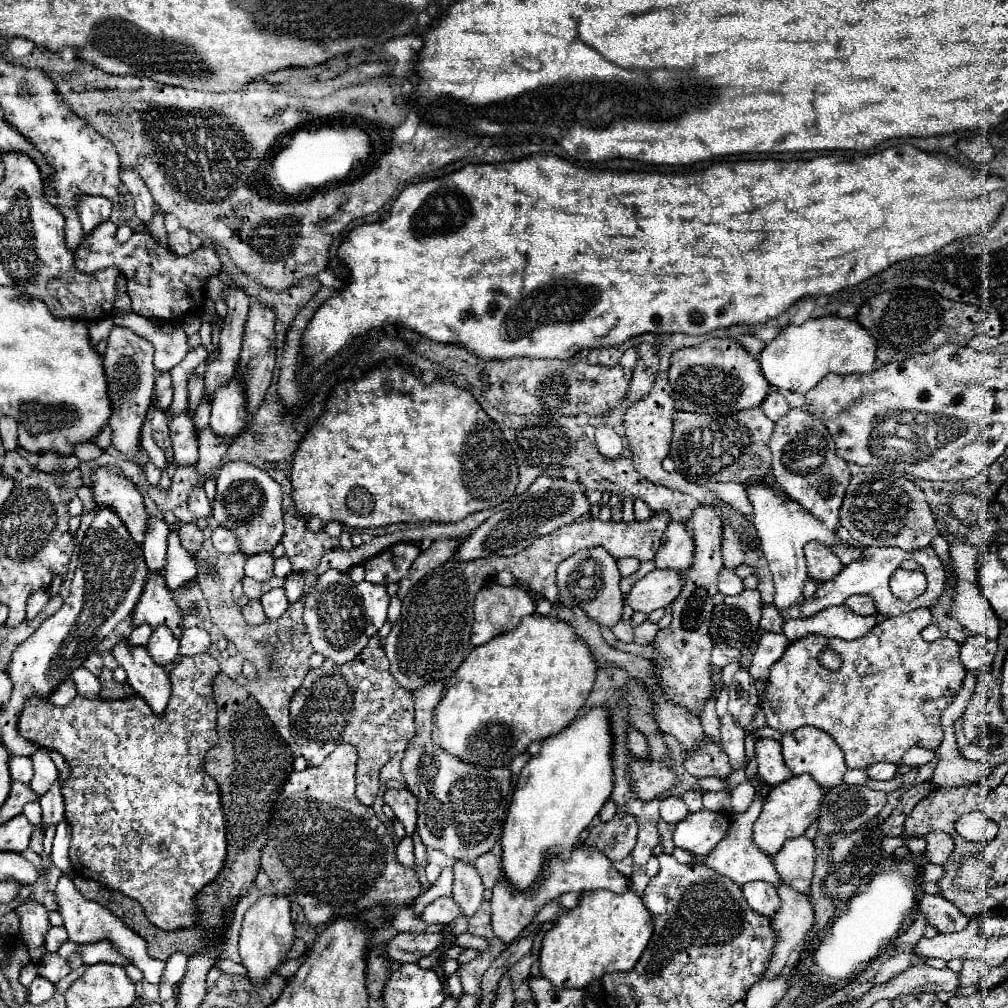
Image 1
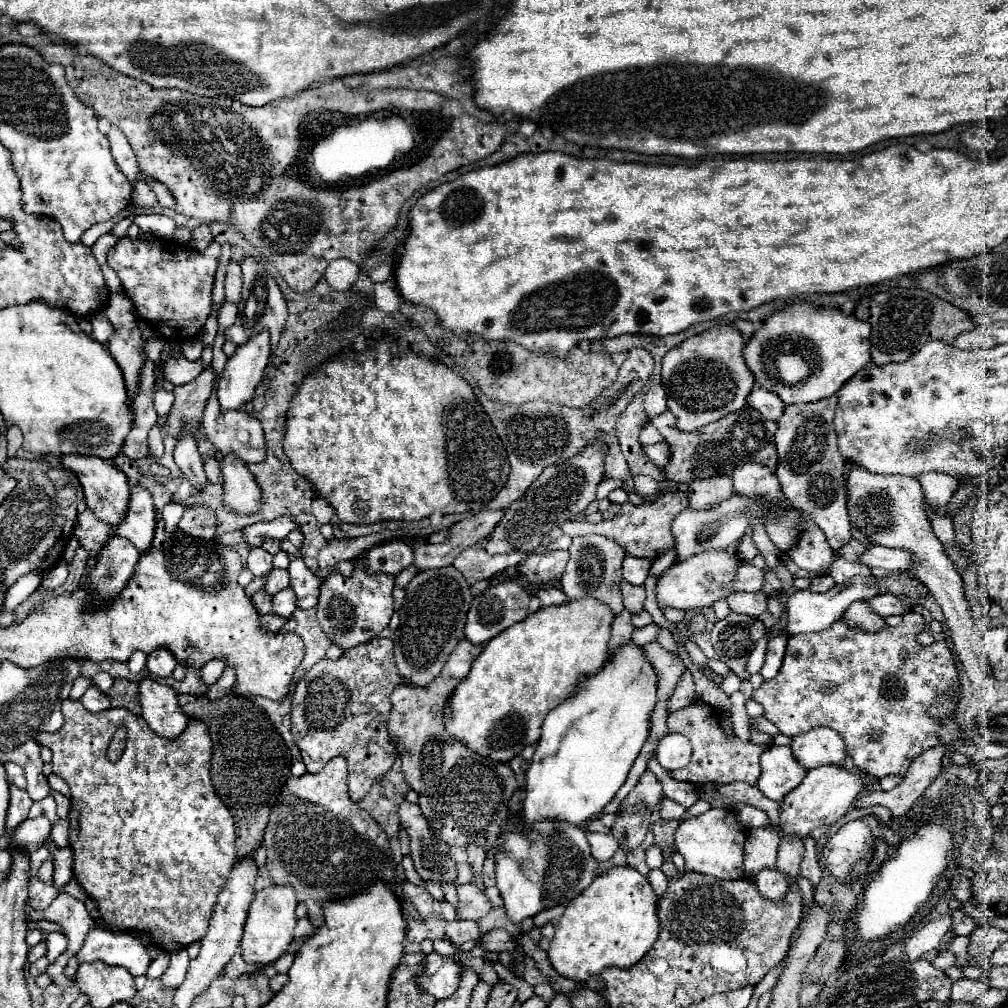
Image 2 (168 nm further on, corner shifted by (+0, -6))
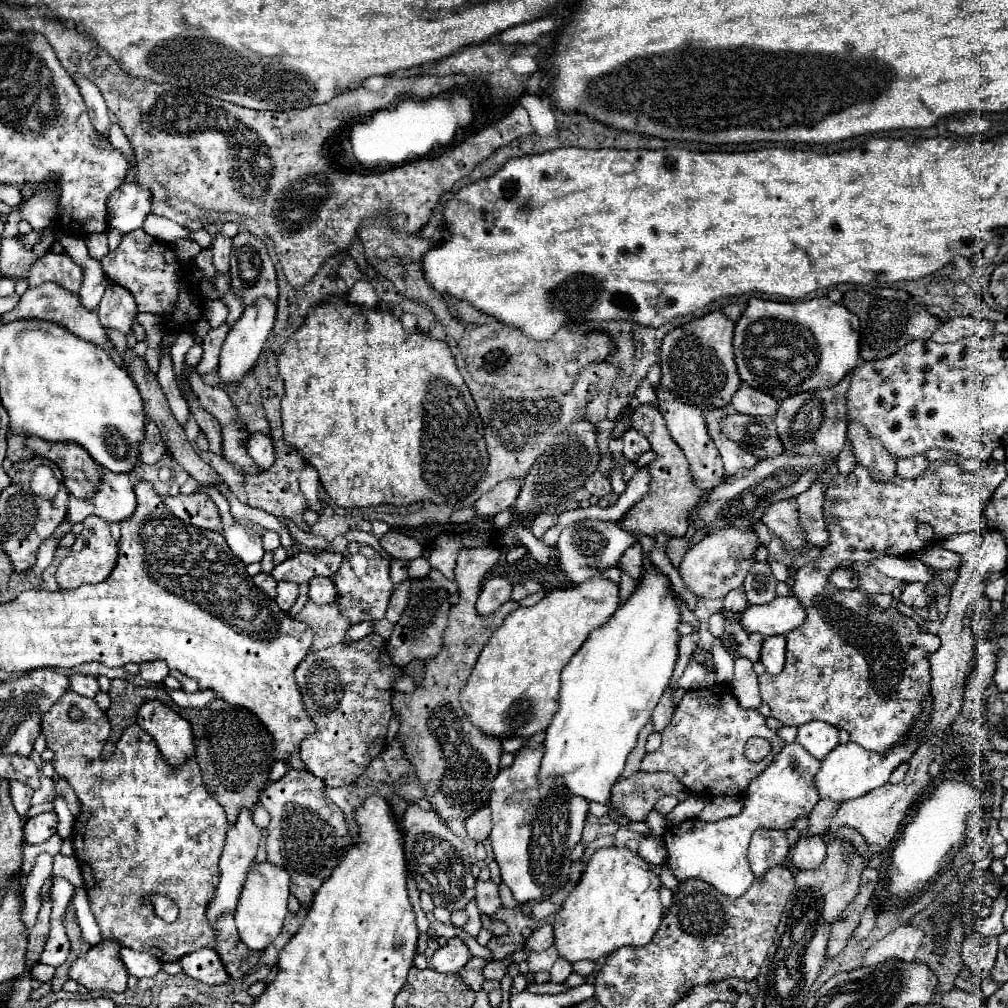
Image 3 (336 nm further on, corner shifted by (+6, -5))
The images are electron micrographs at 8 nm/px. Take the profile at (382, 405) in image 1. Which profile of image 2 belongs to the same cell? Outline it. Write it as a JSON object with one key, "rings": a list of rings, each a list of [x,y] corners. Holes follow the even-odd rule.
{"rings":[[[390,337],[376,341],[372,347],[368,347],[362,353],[352,353],[350,357],[336,357],[334,361],[326,363],[324,367],[316,369],[312,375],[308,375],[304,379],[304,383],[300,385],[296,397],[292,399],[290,411],[288,411],[284,451],[292,463],[292,467],[296,469],[296,473],[314,485],[316,495],[326,499],[328,505],[332,503],[340,521],[352,523],[352,525],[372,525],[378,521],[420,521],[420,519],[430,517],[436,509],[440,509],[444,515],[486,509],[486,505],[504,487],[502,484],[506,483],[508,471],[510,471],[510,463],[506,459],[502,441],[496,435],[496,429],[492,427],[490,419],[486,417],[480,401],[474,397],[472,387],[456,371],[448,369],[446,365],[434,365],[432,361],[426,361],[424,357],[420,357],[412,351],[398,353],[396,341]]]}

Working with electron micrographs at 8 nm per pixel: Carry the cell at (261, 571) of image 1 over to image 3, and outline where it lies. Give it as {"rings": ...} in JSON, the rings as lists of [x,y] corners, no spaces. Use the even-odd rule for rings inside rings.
{"rings":[[[200,488],[202,492],[208,492],[208,496],[214,500],[214,504],[220,510],[220,518],[222,518],[222,536],[228,542],[230,550],[244,562],[244,564],[252,564],[252,562],[260,562],[264,556],[264,548],[262,548],[262,540],[260,536],[254,532],[252,526],[242,526],[238,524],[232,514],[230,514],[230,504],[228,500],[212,488]]]}

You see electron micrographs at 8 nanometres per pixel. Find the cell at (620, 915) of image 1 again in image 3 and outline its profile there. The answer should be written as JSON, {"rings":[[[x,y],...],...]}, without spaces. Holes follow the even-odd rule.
{"rings":[[[610,846],[610,848],[596,850],[590,862],[586,864],[586,870],[582,872],[582,878],[578,880],[578,884],[562,904],[560,912],[556,914],[554,944],[558,948],[558,954],[574,964],[578,960],[600,960],[602,956],[608,956],[622,946],[650,944],[664,916],[664,908],[658,892],[660,886],[662,886],[660,878],[650,870],[650,864],[642,856],[630,852],[628,848]]]}

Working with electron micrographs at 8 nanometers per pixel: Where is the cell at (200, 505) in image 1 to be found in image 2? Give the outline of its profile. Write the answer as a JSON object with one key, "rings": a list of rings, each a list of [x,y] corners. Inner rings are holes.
{"rings":[[[184,435],[182,439],[178,439],[178,445],[174,449],[174,459],[176,459],[176,465],[184,471],[190,485],[196,491],[202,491],[208,479],[204,473],[204,461],[196,449],[196,439],[190,435]]]}

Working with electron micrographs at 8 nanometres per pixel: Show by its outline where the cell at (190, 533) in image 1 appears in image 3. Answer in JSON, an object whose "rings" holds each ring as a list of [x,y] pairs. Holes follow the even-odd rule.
{"rings":[[[196,492],[190,496],[166,496],[164,504],[170,508],[170,512],[174,516],[178,516],[182,522],[198,526],[198,528],[208,528],[208,530],[220,530],[220,516],[218,516],[218,508],[212,502],[210,496],[206,496],[204,492]]]}

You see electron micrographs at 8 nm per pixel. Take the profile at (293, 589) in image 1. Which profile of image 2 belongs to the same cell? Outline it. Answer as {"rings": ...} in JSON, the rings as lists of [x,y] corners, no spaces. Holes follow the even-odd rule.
{"rings":[[[294,559],[288,567],[288,573],[290,573],[290,589],[298,597],[298,607],[312,609],[316,605],[320,579],[304,565],[302,559]]]}

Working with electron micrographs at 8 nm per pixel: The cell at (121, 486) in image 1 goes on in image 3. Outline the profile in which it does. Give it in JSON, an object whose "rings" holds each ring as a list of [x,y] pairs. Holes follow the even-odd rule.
{"rings":[[[24,436],[26,448],[42,458],[50,458],[64,476],[64,486],[76,498],[94,496],[100,484],[102,468],[92,460],[86,450],[74,442],[46,442],[38,436]]]}

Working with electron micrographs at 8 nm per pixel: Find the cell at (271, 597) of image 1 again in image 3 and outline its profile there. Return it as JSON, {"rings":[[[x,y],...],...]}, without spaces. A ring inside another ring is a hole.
{"rings":[[[278,582],[278,596],[276,596],[276,604],[282,608],[282,610],[290,610],[292,604],[296,602],[298,598],[298,584],[294,582]]]}

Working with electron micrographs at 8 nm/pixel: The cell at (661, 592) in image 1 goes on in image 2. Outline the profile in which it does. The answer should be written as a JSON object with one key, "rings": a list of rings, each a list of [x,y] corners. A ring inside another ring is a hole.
{"rings":[[[724,549],[694,555],[684,563],[674,563],[670,569],[666,569],[660,575],[656,583],[656,603],[660,609],[674,607],[674,609],[684,609],[684,611],[710,607],[718,599],[728,597],[738,565],[740,565],[740,559],[736,557],[736,553],[728,553]]]}

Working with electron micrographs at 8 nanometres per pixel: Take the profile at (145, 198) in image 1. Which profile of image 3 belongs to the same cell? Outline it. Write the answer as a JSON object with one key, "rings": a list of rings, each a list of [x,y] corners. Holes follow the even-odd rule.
{"rings":[[[76,74],[74,82],[80,88],[80,94],[82,94],[82,98],[84,98],[86,106],[88,106],[88,114],[90,114],[92,124],[96,126],[96,130],[100,134],[106,136],[108,126],[110,126],[110,116],[108,116],[108,108],[106,108],[106,102],[104,102],[98,86],[92,84],[88,78],[84,78],[82,74]]]}

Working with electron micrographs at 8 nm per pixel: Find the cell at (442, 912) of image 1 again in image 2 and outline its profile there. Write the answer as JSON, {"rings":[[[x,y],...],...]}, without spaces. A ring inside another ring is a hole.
{"rings":[[[460,885],[458,887],[458,905],[456,905],[456,915],[458,919],[472,919],[478,921],[482,919],[488,909],[490,901],[484,895],[484,891],[478,891],[474,885]]]}

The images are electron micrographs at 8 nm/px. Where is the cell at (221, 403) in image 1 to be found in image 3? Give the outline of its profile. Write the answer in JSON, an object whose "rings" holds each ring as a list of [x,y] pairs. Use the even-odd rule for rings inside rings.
{"rings":[[[262,296],[258,302],[254,302],[252,306],[244,308],[240,320],[230,328],[224,346],[222,346],[222,354],[220,354],[220,366],[218,366],[218,374],[224,382],[238,382],[242,380],[242,376],[256,364],[264,342],[268,340],[272,328],[274,328],[274,318],[276,318],[276,302],[272,302],[270,298]]]}

